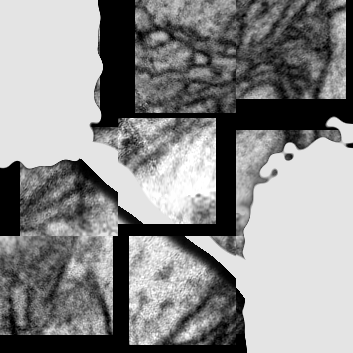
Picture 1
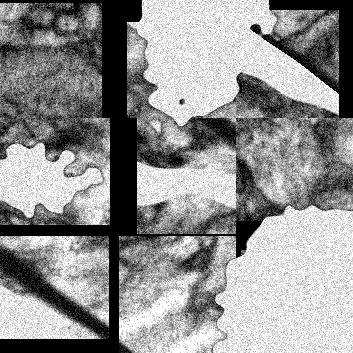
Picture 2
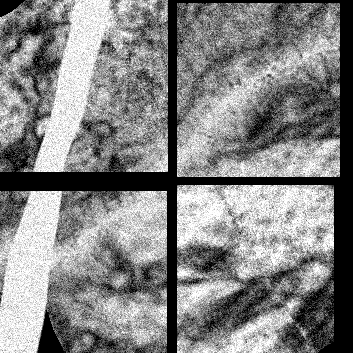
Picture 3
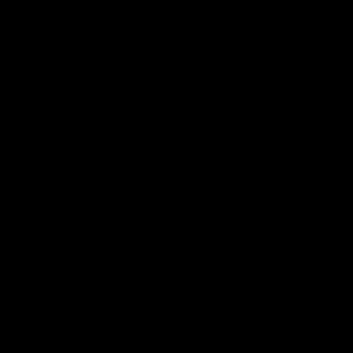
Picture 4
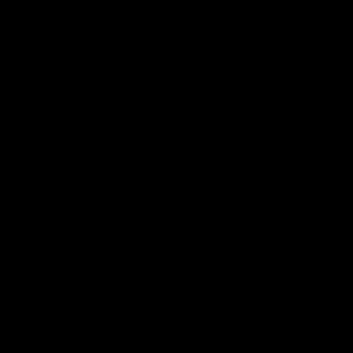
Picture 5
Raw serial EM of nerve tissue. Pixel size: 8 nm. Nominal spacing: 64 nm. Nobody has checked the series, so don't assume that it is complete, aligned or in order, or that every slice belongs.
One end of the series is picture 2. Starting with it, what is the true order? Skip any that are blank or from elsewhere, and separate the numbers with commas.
2, 3, 1

